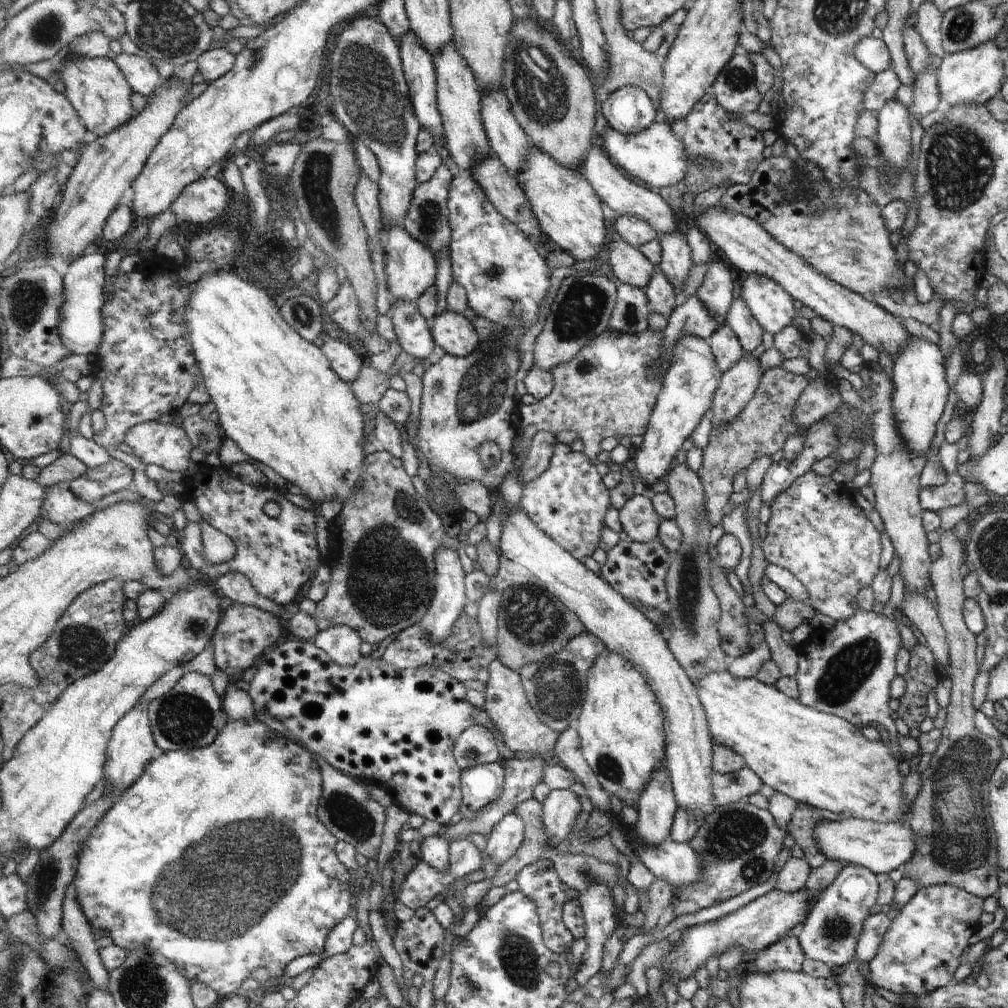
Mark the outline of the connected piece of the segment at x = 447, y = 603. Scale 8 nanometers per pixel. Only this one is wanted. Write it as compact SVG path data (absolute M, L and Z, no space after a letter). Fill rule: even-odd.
M449 546L438 550L436 554L436 597L429 607L429 612L420 622L421 626L425 628L425 632L429 634L429 638L437 644L442 644L447 638L451 638L453 626L460 620L463 607L468 602L467 594L465 594L465 574L456 550Z

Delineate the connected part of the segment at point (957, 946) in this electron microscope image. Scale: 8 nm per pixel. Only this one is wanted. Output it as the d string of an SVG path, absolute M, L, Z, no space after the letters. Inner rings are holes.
M949 885L926 886L918 888L907 903L899 909L896 916L889 921L889 926L883 934L883 940L875 950L871 962L867 962L869 978L877 988L883 988L894 994L909 994L925 996L942 986L948 986L953 978L953 972L959 966L959 956L967 948L967 938L979 927L982 899L964 890Z

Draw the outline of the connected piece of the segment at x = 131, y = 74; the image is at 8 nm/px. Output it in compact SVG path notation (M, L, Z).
M120 54L114 62L124 72L132 90L148 100L154 96L159 86L162 86L162 77L158 69L148 60L147 56Z

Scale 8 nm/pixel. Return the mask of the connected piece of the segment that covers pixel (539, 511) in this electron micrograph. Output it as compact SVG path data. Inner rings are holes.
M559 442L550 464L550 469L535 482L523 482L525 488L521 508L563 550L569 551L579 562L583 562L600 548L605 514L612 505L611 490L607 488L604 476L597 472L596 464L589 460L585 451L575 452L570 445Z

